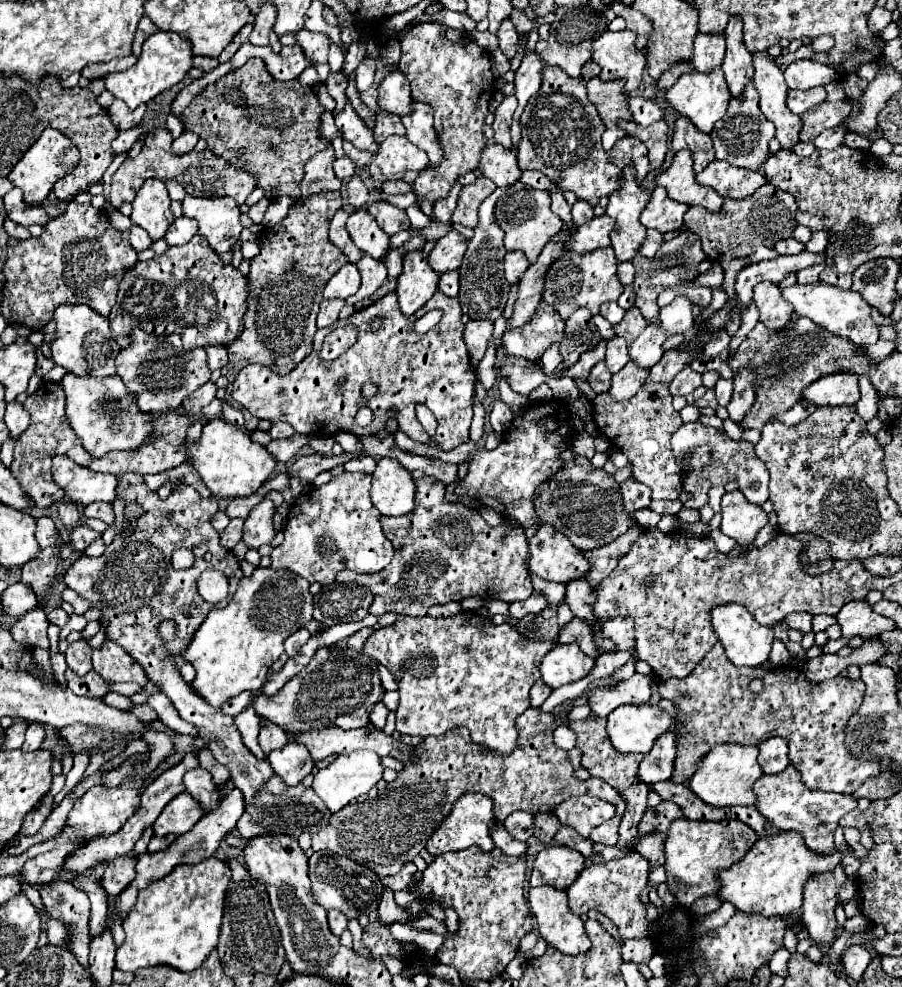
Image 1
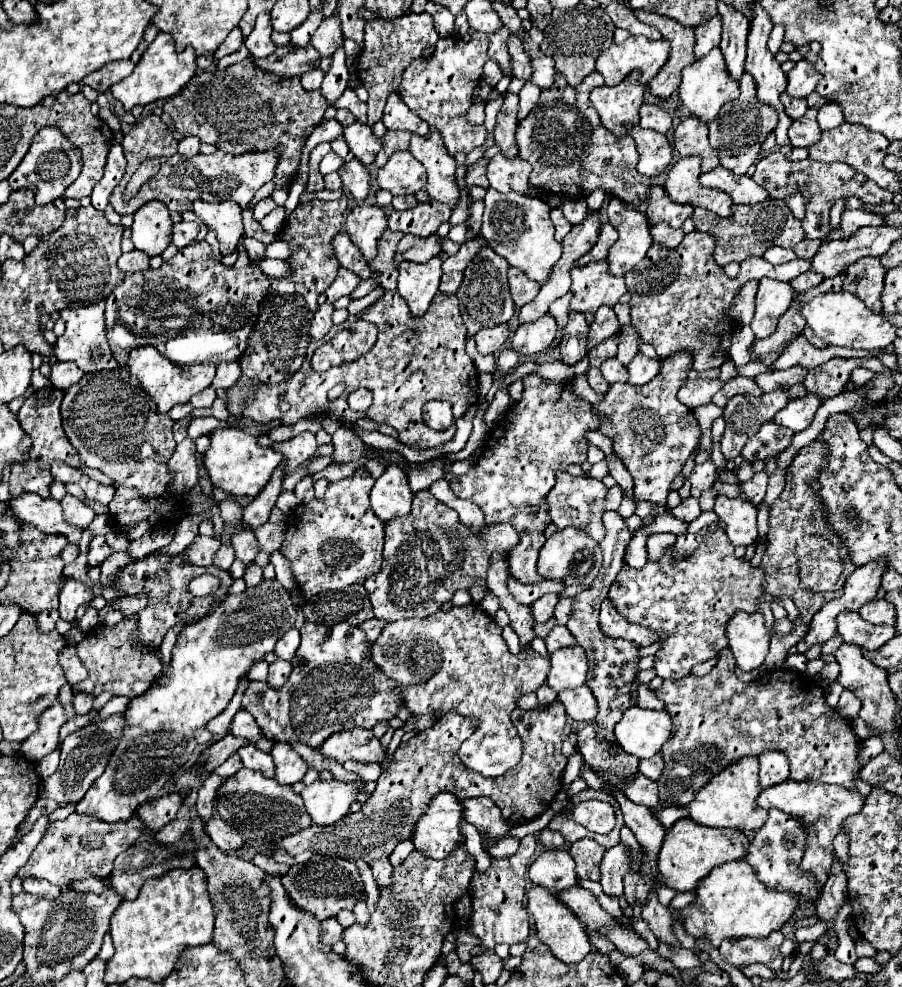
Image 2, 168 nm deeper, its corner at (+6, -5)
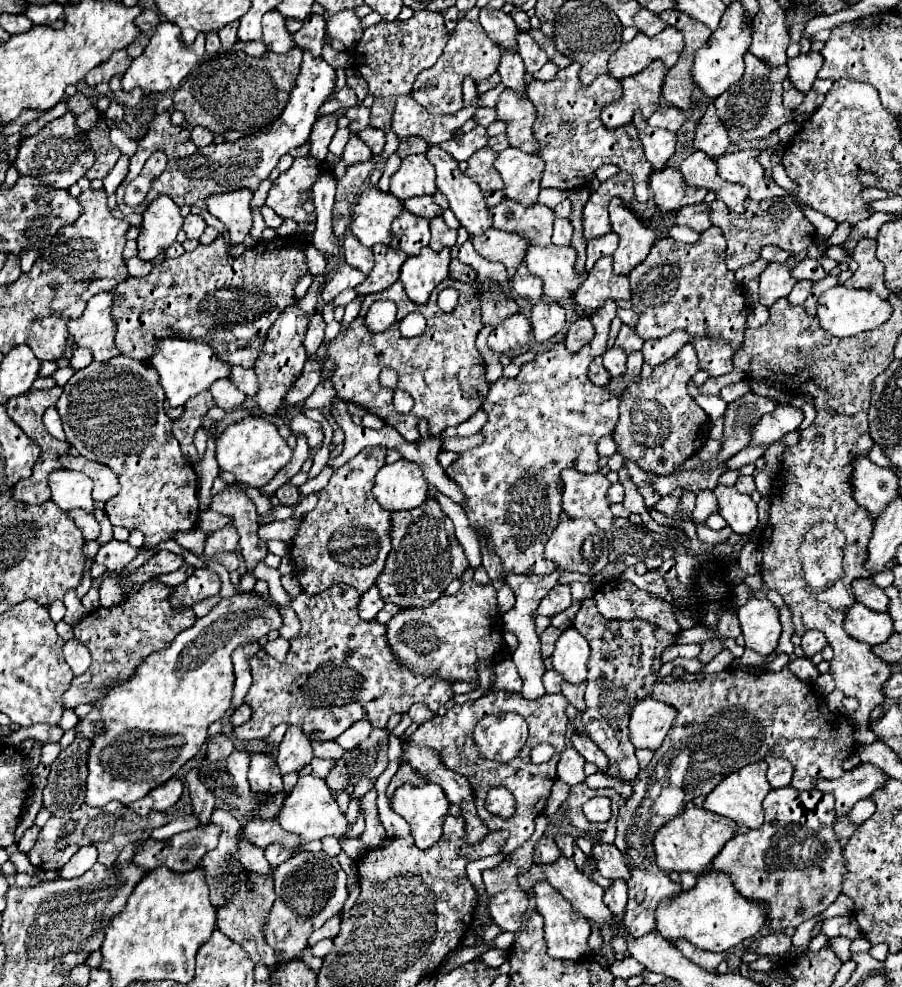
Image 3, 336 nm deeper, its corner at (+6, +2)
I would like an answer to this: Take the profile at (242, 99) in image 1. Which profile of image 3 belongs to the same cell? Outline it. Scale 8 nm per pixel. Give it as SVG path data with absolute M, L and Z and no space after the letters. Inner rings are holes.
M294 47L286 55L268 53L266 57L250 57L244 51L218 51L206 55L174 93L174 109L182 111L190 127L206 127L228 141L236 141L260 131L280 117L292 85L296 83L302 51Z

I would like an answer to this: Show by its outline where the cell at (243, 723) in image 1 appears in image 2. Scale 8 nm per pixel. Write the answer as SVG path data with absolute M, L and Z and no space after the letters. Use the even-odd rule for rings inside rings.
M246 744L238 750L238 756L242 758L242 764L246 768L264 772L264 776L274 776L274 764L272 764L272 756L258 750L254 744Z

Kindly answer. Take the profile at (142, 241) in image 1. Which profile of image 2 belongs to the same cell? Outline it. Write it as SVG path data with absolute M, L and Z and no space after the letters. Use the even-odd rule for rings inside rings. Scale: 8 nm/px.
M132 250L132 252L124 252L118 260L118 268L122 268L122 272L136 272L136 270L146 270L148 268L148 260L150 256L146 252L140 250Z

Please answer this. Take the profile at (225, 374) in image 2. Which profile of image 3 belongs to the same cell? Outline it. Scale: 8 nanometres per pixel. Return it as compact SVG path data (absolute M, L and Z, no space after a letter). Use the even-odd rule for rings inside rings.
M232 367L232 377L234 385L246 393L248 397L254 397L258 393L258 379L256 373L252 369L240 369L240 367Z

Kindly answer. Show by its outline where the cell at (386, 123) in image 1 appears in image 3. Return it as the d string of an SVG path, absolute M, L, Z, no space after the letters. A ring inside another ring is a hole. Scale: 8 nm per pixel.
M410 137L408 141L400 141L400 147L398 147L398 155L402 157L408 157L408 155L418 155L418 153L426 153L428 151L428 143L420 137Z

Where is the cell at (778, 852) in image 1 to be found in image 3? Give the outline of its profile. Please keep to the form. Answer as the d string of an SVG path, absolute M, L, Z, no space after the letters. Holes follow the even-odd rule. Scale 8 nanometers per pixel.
M706 871L698 877L698 883L690 891L682 891L676 897L660 901L656 907L656 927L654 931L662 935L668 943L676 943L678 939L686 939L698 949L724 953L744 939L754 937L764 925L764 907L754 901L744 901L740 893L736 893L732 881L728 877Z

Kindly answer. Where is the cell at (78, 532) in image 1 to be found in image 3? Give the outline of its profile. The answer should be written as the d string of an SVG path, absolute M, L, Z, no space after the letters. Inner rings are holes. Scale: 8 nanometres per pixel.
M112 539L110 543L100 547L96 561L106 565L106 569L110 569L110 571L122 571L130 561L136 559L138 553L140 553L140 549L132 547L128 541L120 543L120 541Z

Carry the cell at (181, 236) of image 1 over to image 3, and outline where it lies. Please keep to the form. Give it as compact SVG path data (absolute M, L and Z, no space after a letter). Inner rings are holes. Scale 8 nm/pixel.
M188 215L184 219L184 231L186 231L188 239L200 239L204 229L206 229L206 223L200 215Z

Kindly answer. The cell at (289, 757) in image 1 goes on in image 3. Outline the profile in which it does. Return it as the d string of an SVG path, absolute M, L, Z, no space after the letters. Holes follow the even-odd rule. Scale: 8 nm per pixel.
M290 725L286 729L284 741L278 747L278 757L276 763L280 767L280 773L292 773L292 771L300 771L304 765L308 765L312 761L314 753L312 753L312 743L308 739L308 735L296 727Z

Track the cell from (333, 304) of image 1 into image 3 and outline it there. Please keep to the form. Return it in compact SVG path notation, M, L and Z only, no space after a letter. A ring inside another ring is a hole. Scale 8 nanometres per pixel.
M316 313L312 319L310 319L310 325L308 325L308 331L306 331L306 337L304 337L304 349L308 355L314 355L316 349L320 347L322 339L324 339L324 329L326 329L326 323L322 319L322 313Z

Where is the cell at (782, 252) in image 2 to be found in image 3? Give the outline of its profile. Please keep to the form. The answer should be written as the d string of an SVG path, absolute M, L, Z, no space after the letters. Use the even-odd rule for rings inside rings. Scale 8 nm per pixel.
M766 245L766 247L762 247L760 257L766 259L766 261L778 261L778 263L784 263L790 255L788 255L784 249L776 247L776 245Z

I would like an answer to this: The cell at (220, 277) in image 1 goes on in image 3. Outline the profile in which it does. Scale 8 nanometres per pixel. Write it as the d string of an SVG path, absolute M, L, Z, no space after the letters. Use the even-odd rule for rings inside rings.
M298 235L294 237L276 237L272 241L260 239L248 253L240 257L232 257L228 253L228 245L222 237L218 237L212 245L196 247L192 253L184 253L178 259L168 259L162 265L156 265L148 277L130 277L114 289L114 317L118 323L116 343L122 355L132 359L150 359L154 355L154 343L180 337L204 341L214 347L216 355L230 365L240 365L252 369L262 345L266 341L268 329L278 319L278 315L296 303L294 287L306 275L308 265L304 257L306 241Z

